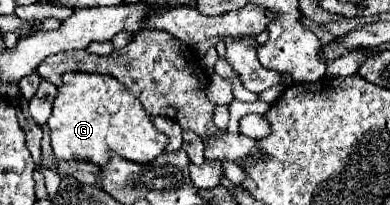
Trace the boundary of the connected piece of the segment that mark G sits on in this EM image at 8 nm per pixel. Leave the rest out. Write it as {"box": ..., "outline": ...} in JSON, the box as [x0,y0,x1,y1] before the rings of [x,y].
{"box":[47,72,167,164],"outline":[[[65,72],[57,96],[53,100],[53,114],[47,122],[51,130],[51,146],[55,158],[63,160],[87,160],[91,164],[105,164],[109,150],[137,164],[153,162],[167,144],[149,120],[141,102],[129,94],[129,90],[115,78],[103,74]]]}

